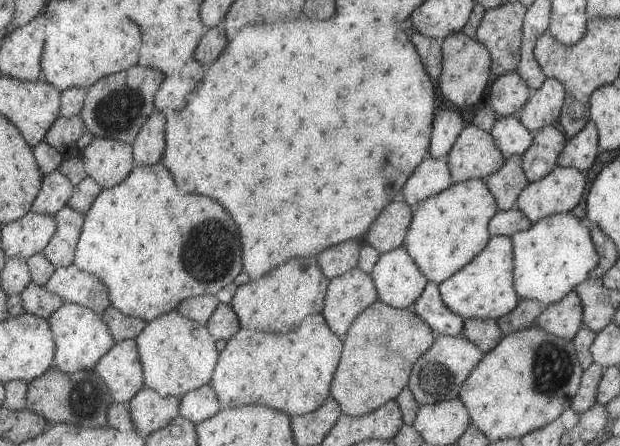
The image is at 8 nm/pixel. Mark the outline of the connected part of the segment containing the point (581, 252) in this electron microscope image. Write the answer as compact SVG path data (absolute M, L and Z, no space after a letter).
M570 212L540 218L527 230L514 232L509 238L514 291L520 299L536 300L544 307L560 301L575 285L588 278L588 272L598 263L588 223Z

